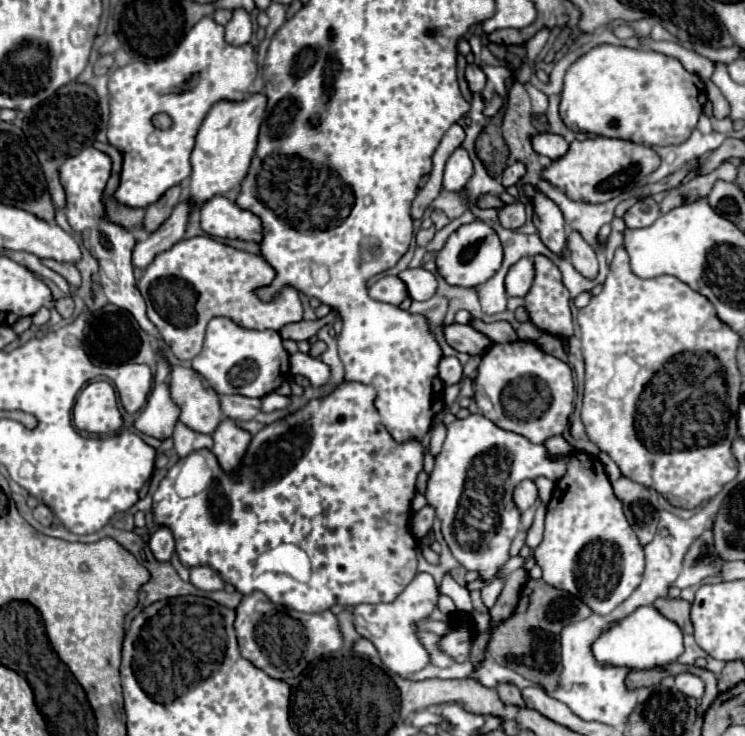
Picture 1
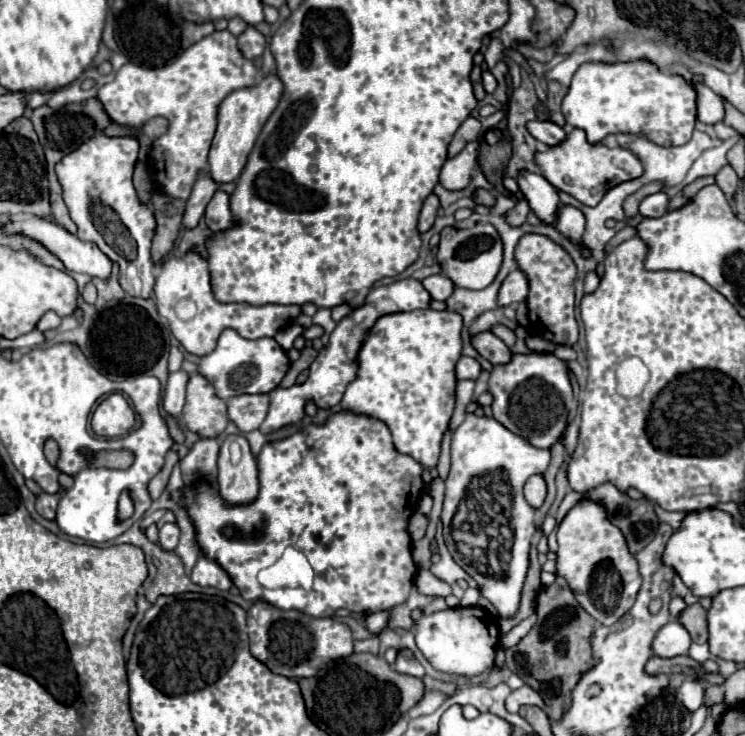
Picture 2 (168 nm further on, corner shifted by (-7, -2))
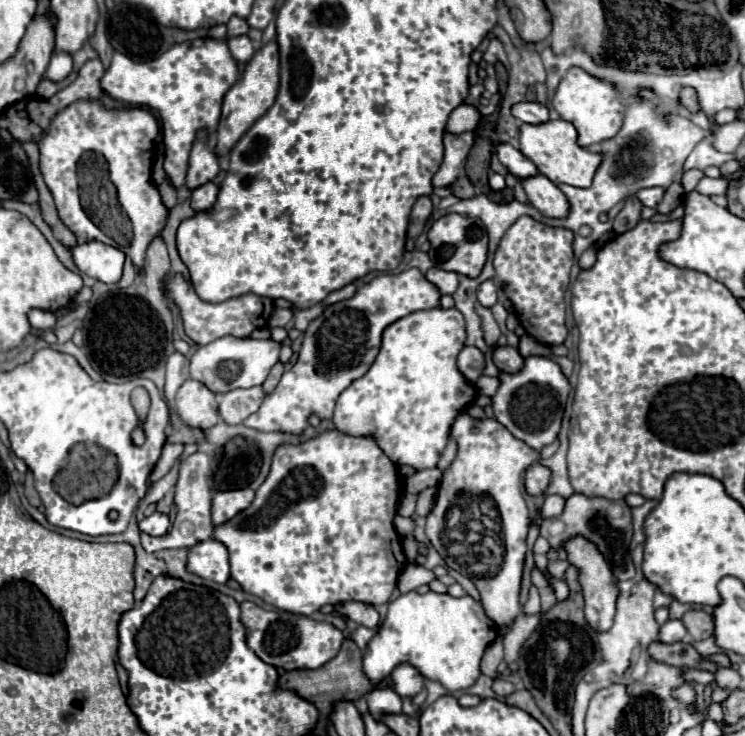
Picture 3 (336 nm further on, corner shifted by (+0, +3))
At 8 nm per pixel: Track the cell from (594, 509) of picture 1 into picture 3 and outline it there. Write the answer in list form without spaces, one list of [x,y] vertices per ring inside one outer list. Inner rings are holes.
[[[574,537],[574,539],[568,539],[564,543],[564,549],[568,553],[568,561],[580,569],[580,585],[584,587],[586,591],[586,605],[584,605],[584,617],[586,617],[586,623],[602,633],[602,631],[608,631],[612,627],[612,621],[614,621],[614,609],[616,609],[616,597],[618,597],[618,591],[616,591],[616,581],[612,577],[612,571],[608,567],[608,563],[604,561],[602,553],[596,549],[594,543],[590,543],[588,539],[584,537]]]

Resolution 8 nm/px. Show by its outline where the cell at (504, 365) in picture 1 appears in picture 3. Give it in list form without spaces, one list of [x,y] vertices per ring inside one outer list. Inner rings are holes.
[[[528,357],[524,369],[518,373],[500,373],[502,385],[492,397],[492,409],[496,419],[528,447],[540,451],[550,445],[560,431],[564,405],[570,393],[570,383],[562,369],[548,357]]]

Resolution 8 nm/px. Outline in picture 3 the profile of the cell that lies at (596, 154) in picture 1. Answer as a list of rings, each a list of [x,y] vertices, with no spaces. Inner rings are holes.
[[[564,119],[546,121],[546,123],[538,123],[538,125],[524,123],[520,127],[518,147],[538,167],[538,171],[542,175],[546,175],[550,181],[568,183],[574,187],[590,187],[592,177],[602,161],[600,153],[590,153],[576,143],[576,129],[572,123],[568,123]]]

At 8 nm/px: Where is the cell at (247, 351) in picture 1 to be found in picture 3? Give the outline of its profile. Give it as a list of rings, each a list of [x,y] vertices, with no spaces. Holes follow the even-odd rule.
[[[226,335],[196,349],[196,353],[190,359],[190,377],[204,383],[214,393],[232,391],[238,387],[262,385],[272,365],[278,363],[278,353],[280,353],[280,343],[272,339],[248,339],[248,337],[238,339]]]

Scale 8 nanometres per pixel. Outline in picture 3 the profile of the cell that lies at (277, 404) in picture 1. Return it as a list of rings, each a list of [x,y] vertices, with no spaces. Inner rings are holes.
[[[408,269],[408,271],[402,271],[398,275],[388,273],[388,275],[374,277],[370,283],[362,285],[352,299],[338,301],[338,303],[330,305],[328,309],[324,309],[324,313],[322,313],[324,317],[318,317],[318,319],[310,321],[308,329],[304,331],[298,361],[292,365],[292,369],[284,371],[276,389],[270,395],[266,395],[260,409],[254,415],[250,415],[244,421],[244,425],[252,427],[252,429],[258,429],[258,431],[282,431],[282,433],[300,435],[308,427],[308,417],[310,415],[318,415],[320,419],[332,419],[338,395],[372,367],[372,363],[374,363],[374,359],[380,351],[380,345],[382,345],[382,331],[390,323],[394,323],[394,321],[398,321],[398,319],[402,319],[402,317],[406,317],[414,311],[434,309],[438,305],[440,305],[438,287],[434,287],[434,283],[430,283],[418,269]]]

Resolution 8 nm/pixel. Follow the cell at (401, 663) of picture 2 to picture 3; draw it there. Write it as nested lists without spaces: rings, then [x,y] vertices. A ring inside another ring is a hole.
[[[404,663],[404,665],[398,665],[394,669],[392,685],[400,697],[414,697],[424,687],[424,677],[412,665]]]

